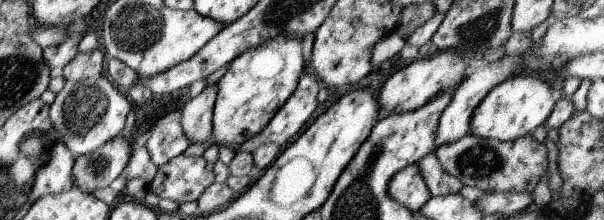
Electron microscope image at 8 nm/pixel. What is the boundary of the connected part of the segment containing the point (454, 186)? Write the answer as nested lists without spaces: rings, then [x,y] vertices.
[[[428,153],[420,157],[420,161],[414,163],[420,171],[420,177],[426,185],[426,189],[431,196],[442,196],[448,194],[458,194],[463,186],[456,177],[446,173],[433,153]]]

